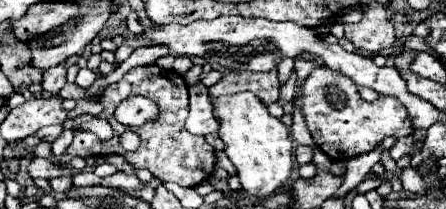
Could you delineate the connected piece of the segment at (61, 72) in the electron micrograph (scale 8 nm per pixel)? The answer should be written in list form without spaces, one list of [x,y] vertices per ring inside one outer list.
[[[63,61],[61,65],[55,65],[43,73],[43,89],[51,91],[53,95],[57,95],[65,83],[67,83],[67,61]]]

